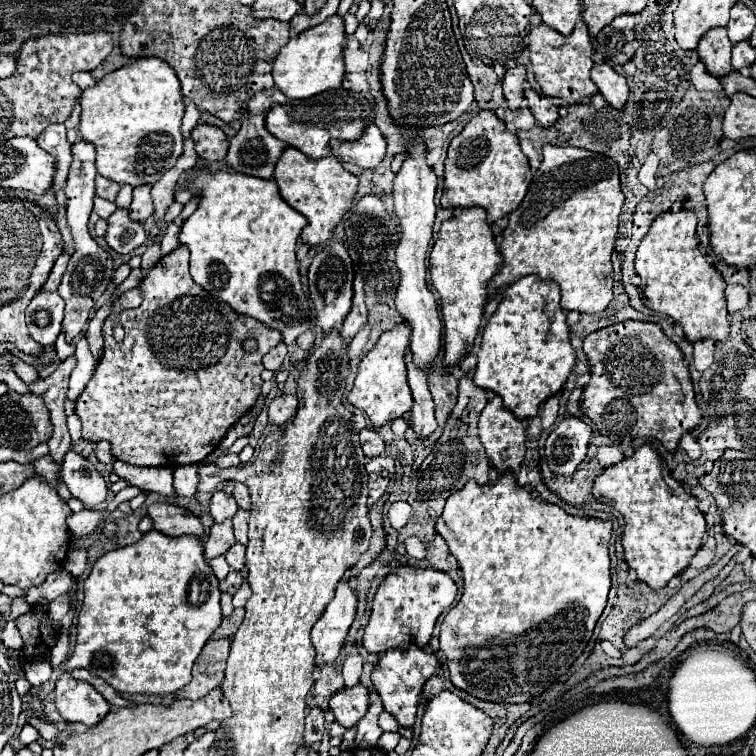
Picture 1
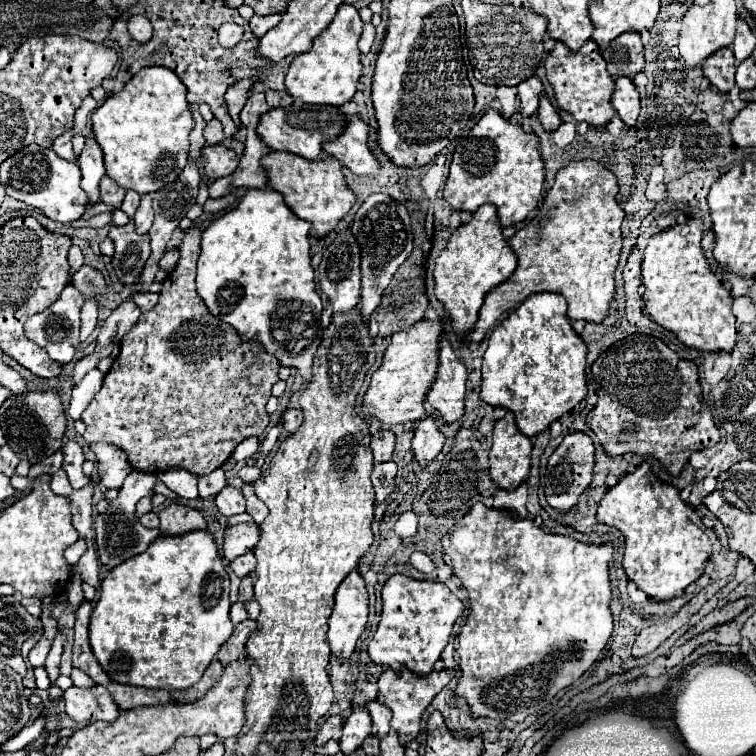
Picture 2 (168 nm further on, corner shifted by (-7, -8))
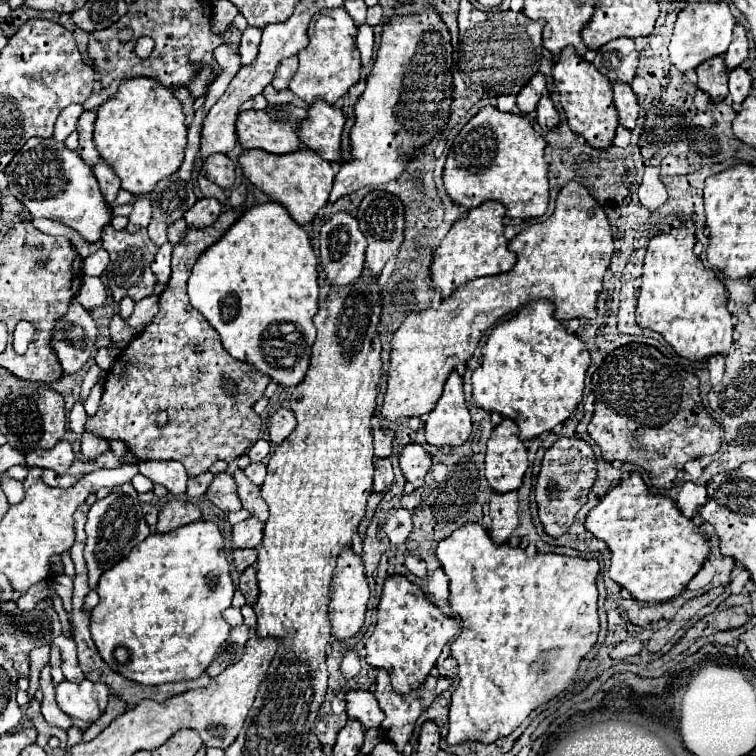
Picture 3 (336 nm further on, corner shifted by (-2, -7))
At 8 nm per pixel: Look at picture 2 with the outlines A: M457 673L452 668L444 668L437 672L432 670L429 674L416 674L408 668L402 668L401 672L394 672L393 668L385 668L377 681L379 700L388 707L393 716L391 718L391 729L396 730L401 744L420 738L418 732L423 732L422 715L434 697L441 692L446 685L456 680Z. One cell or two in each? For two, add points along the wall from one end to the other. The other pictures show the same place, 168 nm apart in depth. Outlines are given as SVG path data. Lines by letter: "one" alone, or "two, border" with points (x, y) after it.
A: one

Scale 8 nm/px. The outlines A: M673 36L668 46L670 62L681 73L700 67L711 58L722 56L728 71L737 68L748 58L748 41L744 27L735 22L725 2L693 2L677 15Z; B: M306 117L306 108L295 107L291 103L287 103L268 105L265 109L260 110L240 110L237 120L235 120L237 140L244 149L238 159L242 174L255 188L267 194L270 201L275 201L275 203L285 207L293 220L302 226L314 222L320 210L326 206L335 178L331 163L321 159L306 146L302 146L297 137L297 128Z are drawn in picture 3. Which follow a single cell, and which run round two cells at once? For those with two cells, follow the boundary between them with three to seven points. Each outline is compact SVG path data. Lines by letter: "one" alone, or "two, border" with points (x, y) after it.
A: two, border (737, 23), (732, 28), (730, 42), (722, 56)
B: two, border (301, 146), (296, 150), (286, 153), (267, 152), (261, 148), (248, 148), (244, 150)

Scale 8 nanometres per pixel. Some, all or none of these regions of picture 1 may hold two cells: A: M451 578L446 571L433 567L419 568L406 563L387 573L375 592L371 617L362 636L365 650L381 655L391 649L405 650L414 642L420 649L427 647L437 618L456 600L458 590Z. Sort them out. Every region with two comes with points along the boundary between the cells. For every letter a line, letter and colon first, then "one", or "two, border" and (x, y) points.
A: one

